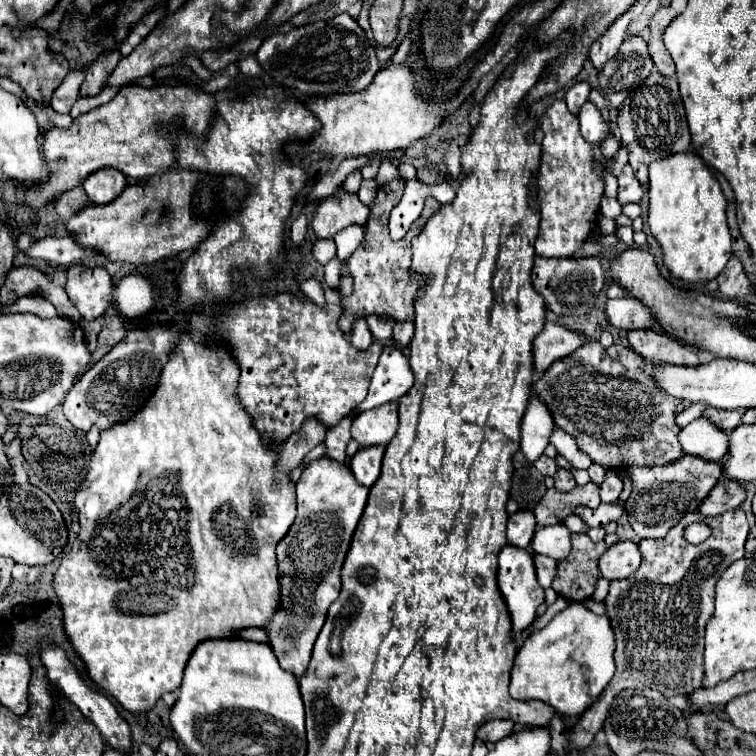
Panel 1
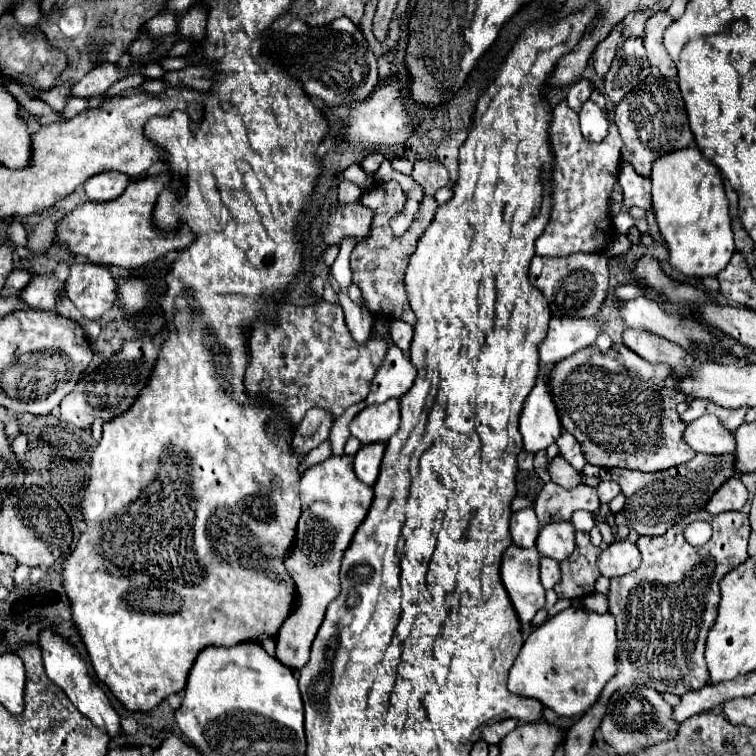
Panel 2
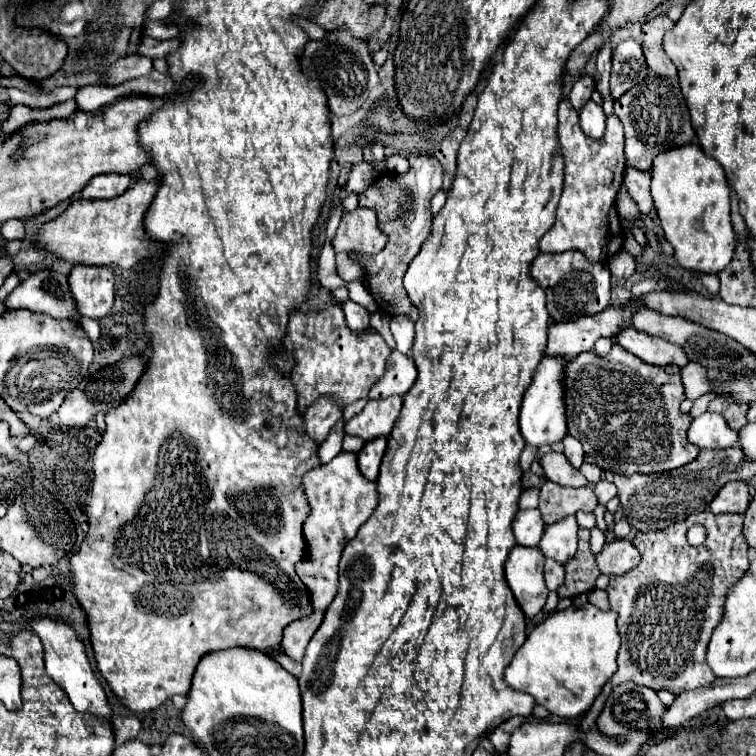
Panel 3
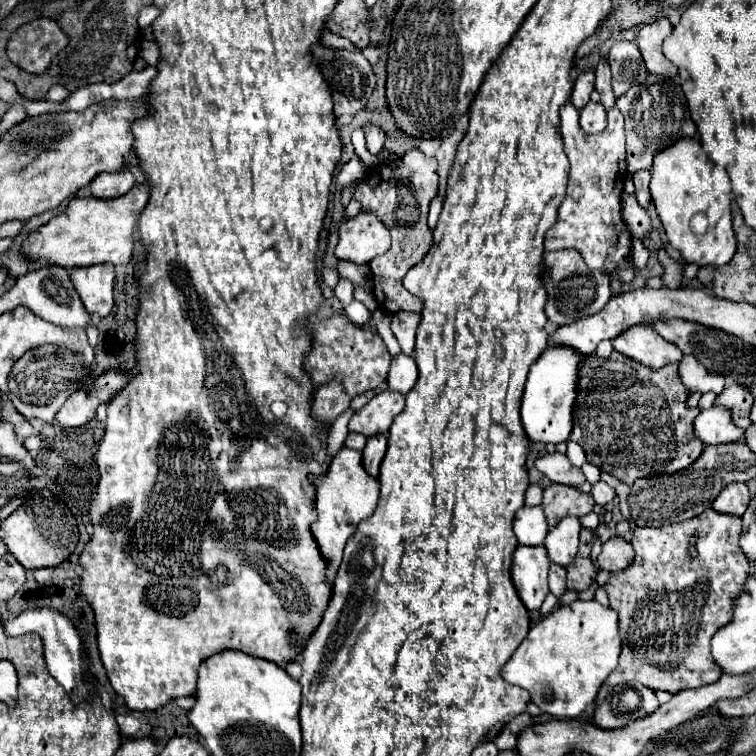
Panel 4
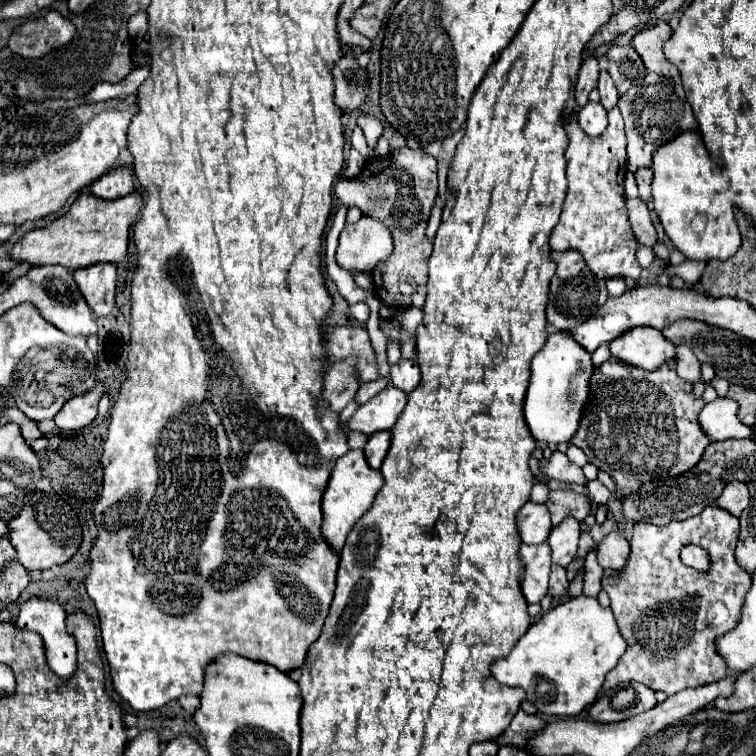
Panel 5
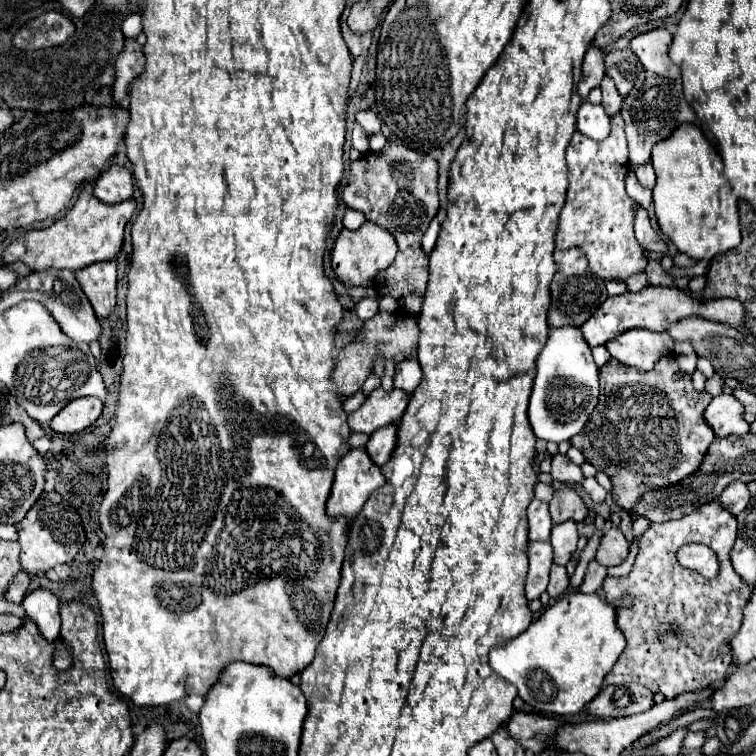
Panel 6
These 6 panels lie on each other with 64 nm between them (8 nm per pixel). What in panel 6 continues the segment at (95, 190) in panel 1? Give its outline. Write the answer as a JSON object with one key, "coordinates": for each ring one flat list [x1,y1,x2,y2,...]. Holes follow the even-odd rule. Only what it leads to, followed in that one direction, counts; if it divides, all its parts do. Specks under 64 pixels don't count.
{"coordinates":[[112,164,108,166,94,184,94,196,104,204,118,204,132,198,134,180,128,168]]}

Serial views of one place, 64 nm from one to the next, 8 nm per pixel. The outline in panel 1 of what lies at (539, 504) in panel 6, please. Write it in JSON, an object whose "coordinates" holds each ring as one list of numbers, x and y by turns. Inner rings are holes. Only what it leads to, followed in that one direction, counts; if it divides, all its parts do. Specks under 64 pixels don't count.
{"coordinates":[[518,510,508,520,508,542,518,548,530,548,536,532,536,518,530,510]]}

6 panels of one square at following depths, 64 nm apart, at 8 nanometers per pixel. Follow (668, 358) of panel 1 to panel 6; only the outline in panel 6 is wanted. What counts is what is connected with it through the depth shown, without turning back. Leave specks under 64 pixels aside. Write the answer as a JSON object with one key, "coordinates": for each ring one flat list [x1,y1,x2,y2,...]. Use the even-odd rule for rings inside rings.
{"coordinates":[[632,328,608,340,606,348,620,364,638,370,650,370,658,358,672,354,674,340,668,336,668,332,648,332,642,328]]}

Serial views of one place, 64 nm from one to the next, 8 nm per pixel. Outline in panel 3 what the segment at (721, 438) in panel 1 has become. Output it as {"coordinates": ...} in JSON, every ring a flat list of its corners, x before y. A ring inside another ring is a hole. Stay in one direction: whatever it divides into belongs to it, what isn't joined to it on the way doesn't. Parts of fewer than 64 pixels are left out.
{"coordinates":[[708,411,692,420,688,440,692,440,692,444,696,444,698,448,710,448,710,450,740,446,738,432,728,428,722,415]]}

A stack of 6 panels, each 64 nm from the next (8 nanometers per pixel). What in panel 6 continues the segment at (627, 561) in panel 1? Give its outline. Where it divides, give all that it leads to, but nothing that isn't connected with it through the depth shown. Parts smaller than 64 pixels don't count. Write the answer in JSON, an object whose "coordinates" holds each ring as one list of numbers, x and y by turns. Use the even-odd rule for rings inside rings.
{"coordinates":[[610,528,598,546,596,562,602,566,618,566,628,556,628,540,618,528]]}

